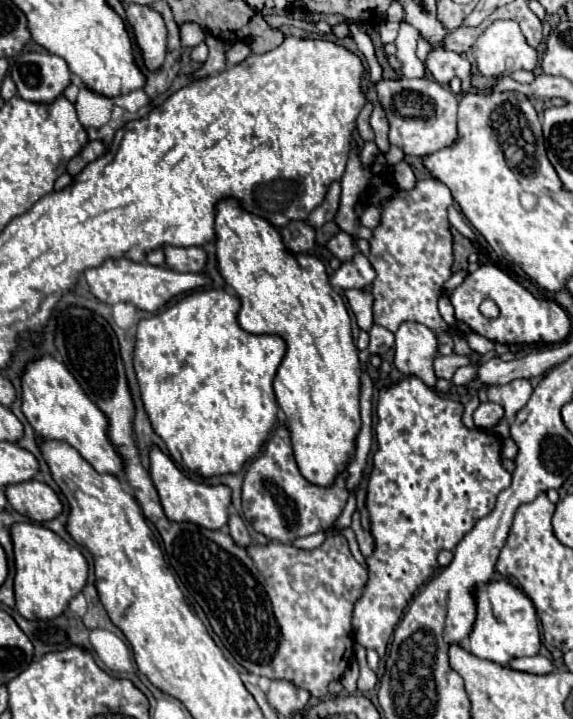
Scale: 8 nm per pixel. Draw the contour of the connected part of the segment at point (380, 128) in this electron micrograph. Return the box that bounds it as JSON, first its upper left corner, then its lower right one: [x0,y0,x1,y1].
[370,102,390,152]

